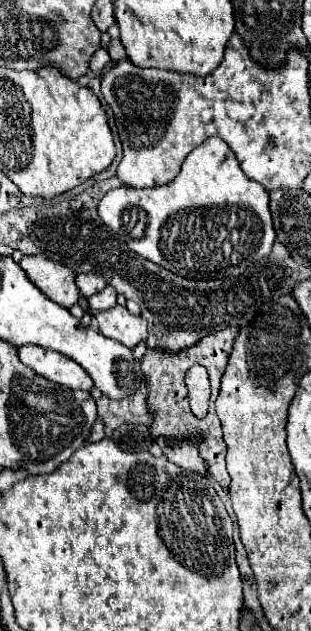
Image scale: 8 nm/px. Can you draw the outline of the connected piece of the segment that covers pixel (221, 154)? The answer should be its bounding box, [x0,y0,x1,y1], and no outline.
[99,138,275,278]

